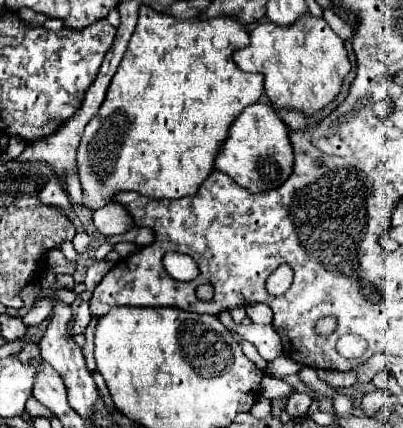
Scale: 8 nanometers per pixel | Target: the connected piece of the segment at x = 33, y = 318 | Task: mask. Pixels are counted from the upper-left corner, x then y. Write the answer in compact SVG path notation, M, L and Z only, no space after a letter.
M39 297L39 299L33 301L33 307L23 315L23 321L27 325L39 325L49 315L51 315L51 301Z

